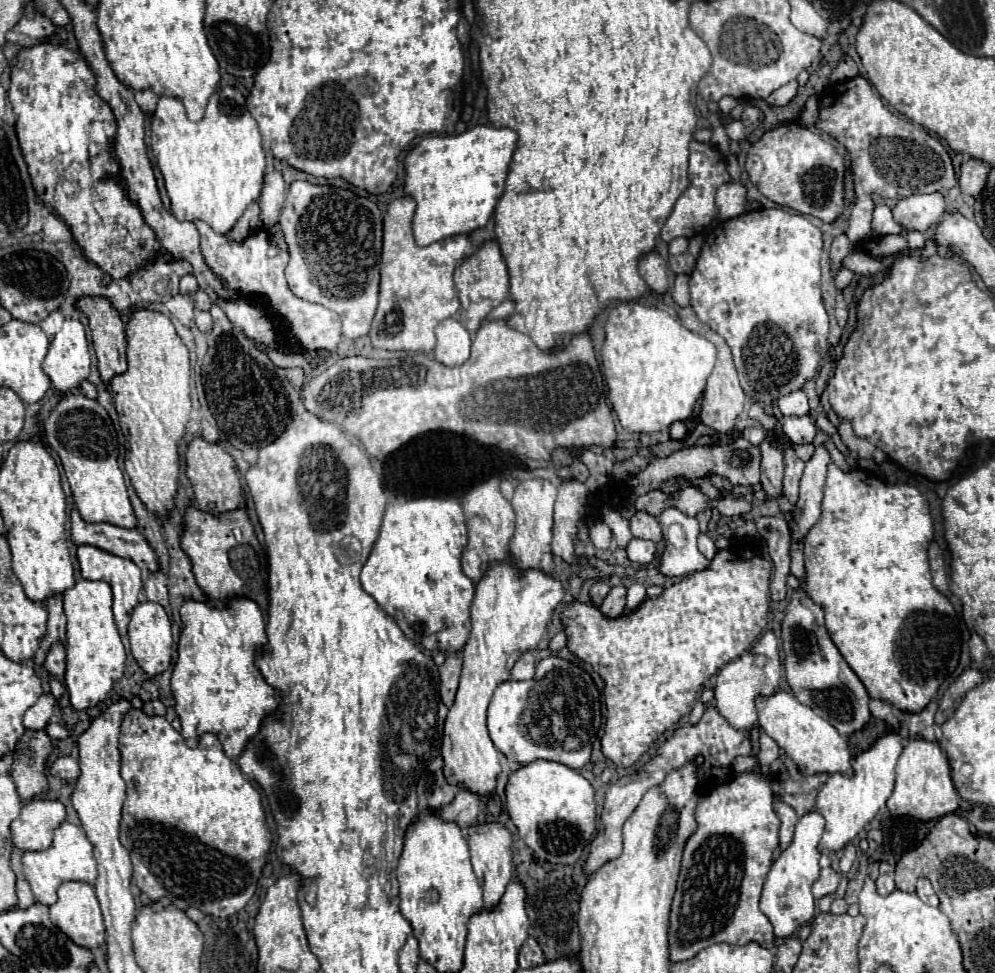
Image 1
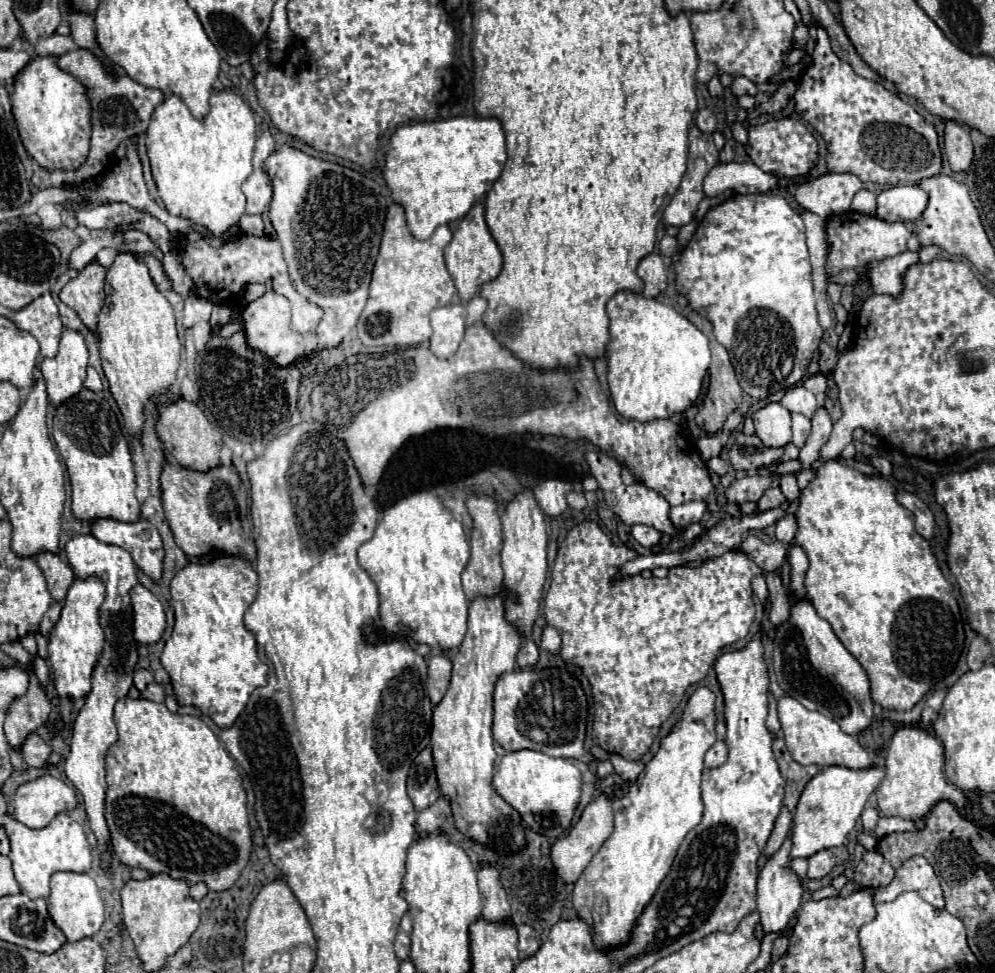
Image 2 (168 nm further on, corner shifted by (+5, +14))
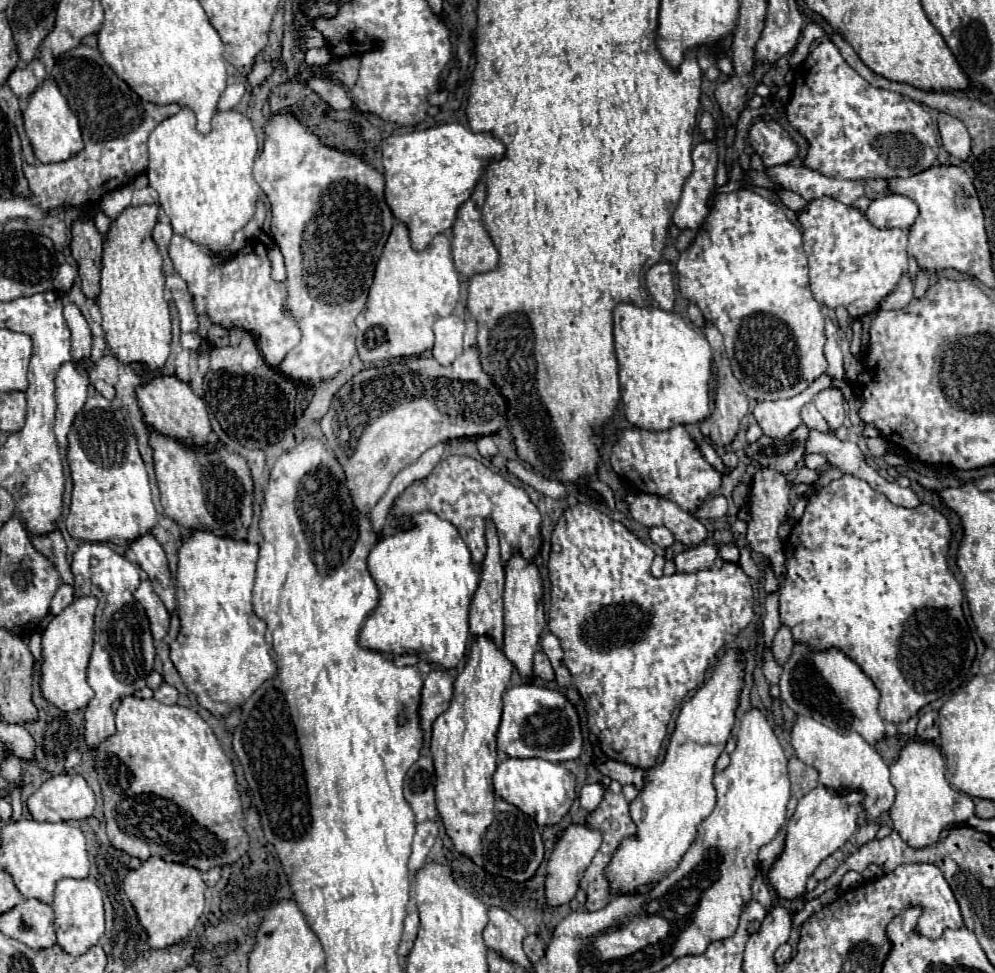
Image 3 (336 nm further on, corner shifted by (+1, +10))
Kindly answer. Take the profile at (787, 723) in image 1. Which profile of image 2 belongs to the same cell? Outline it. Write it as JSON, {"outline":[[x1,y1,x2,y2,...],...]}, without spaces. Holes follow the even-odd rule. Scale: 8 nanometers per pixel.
{"outline":[[783,696,777,700,777,712,779,712,779,722,785,734,785,744,791,752,791,756,807,766,807,764,817,764,817,766,847,766,847,768,869,768,873,766,873,758,867,754,865,748,857,742,855,736,845,734,835,720,829,720,821,712,807,710,799,700,791,696]]}

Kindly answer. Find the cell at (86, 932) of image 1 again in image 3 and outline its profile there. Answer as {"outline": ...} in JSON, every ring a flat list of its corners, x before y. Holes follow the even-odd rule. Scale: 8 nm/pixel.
{"outline":[[63,878,57,882,55,888,55,900,51,904,55,912,55,932,57,932,57,944,73,956,85,954,91,946,99,942,105,930,105,916,103,916,103,892,93,884,89,878,75,880,75,878]]}

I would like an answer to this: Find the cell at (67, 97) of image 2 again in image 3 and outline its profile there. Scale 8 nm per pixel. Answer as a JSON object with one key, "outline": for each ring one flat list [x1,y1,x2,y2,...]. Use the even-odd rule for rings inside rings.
{"outline":[[51,80,45,82,35,94,31,94,29,106,23,114,23,122,25,122,25,132,31,140,33,152,43,164,63,162,69,156,75,156,77,152,81,152,81,148,83,148,79,120,77,120,75,112,69,108,67,100,61,96,57,84,53,84]]}

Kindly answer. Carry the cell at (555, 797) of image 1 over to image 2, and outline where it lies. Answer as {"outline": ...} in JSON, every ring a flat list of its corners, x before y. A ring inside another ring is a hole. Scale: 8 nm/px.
{"outline":[[517,750,501,758,495,770,493,786,497,794,511,804,523,822,547,838,563,838,571,830,571,820,581,798,581,772,565,758,553,758,537,750]]}

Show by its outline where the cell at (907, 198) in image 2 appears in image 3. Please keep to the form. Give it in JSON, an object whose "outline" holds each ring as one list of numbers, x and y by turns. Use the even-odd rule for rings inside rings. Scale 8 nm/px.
{"outline":[[887,194,883,198,875,198,865,216,877,228,909,228,917,218,917,204,899,194]]}

